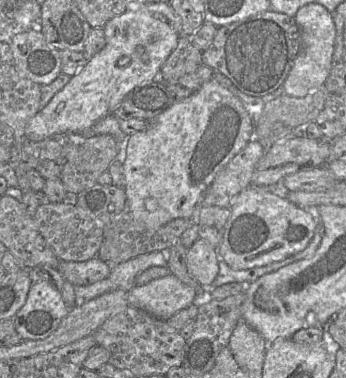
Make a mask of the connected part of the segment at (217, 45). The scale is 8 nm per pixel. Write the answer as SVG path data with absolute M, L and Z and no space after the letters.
M268 10L218 27L212 44L203 52L202 61L225 75L243 93L264 97L283 85L301 49L301 30L294 17Z

